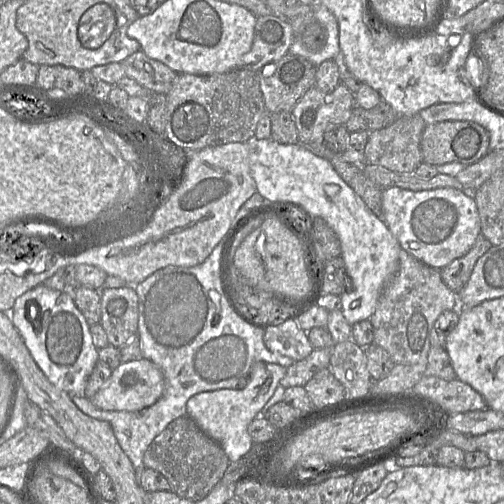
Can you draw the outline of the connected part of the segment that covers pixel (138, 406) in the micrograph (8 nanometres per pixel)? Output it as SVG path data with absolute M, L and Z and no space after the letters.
M142 358L121 363L90 401L95 407L105 411L140 411L153 405L163 391L164 378L160 368Z

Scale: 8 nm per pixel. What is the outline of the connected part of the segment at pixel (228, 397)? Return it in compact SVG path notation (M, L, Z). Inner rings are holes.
M256 362L250 372L250 381L244 389L220 389L198 393L187 401L186 415L207 436L220 444L230 462L236 462L252 448L253 441L248 433L248 426L272 397L286 370L287 368L278 364Z

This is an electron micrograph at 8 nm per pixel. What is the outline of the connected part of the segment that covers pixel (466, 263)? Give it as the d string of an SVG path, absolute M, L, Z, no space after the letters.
M479 234L473 247L462 257L453 260L440 270L443 282L452 291L458 292L469 280L478 259L493 246L482 234Z

